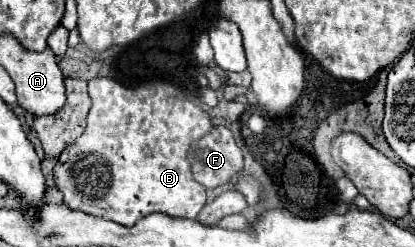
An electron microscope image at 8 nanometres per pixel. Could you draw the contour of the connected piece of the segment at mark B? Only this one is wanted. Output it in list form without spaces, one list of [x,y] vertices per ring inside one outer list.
[[[95,78],[89,82],[89,96],[93,106],[87,118],[87,128],[75,144],[61,152],[53,170],[55,184],[61,190],[65,204],[71,210],[89,212],[123,226],[133,226],[139,218],[155,212],[175,218],[195,218],[205,206],[205,188],[191,178],[187,148],[191,146],[191,140],[199,140],[199,136],[205,136],[213,128],[209,114],[165,80],[127,88],[109,78]]]

